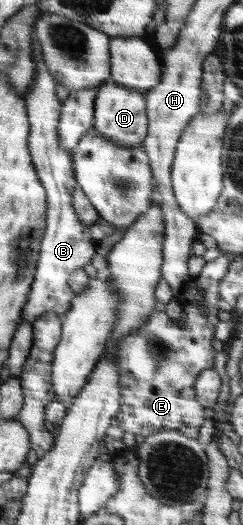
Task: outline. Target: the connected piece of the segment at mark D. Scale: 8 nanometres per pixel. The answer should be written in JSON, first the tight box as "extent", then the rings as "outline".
{"extent":[93,82,148,147],"outline":[[[104,82],[99,91],[97,91],[97,98],[95,103],[95,125],[93,129],[117,143],[117,145],[125,147],[142,146],[144,139],[148,135],[148,109],[147,96],[143,92],[137,92],[125,88],[120,84],[111,82]]]}

